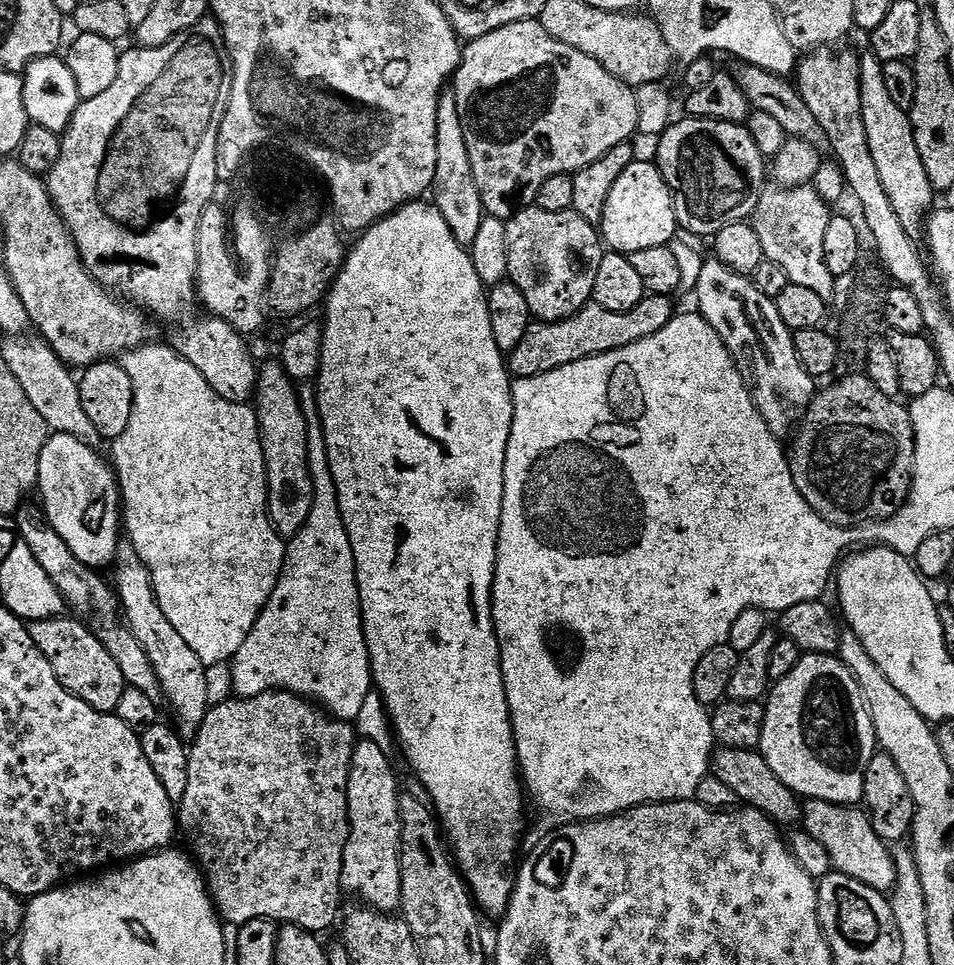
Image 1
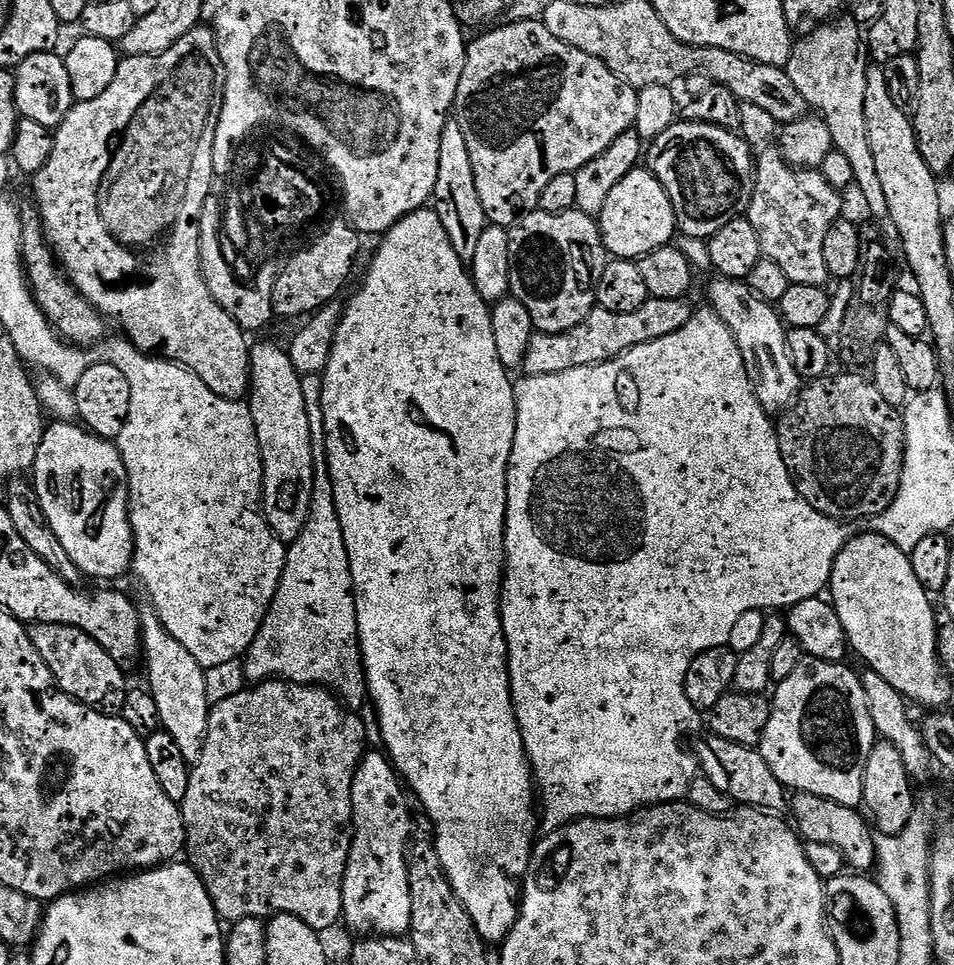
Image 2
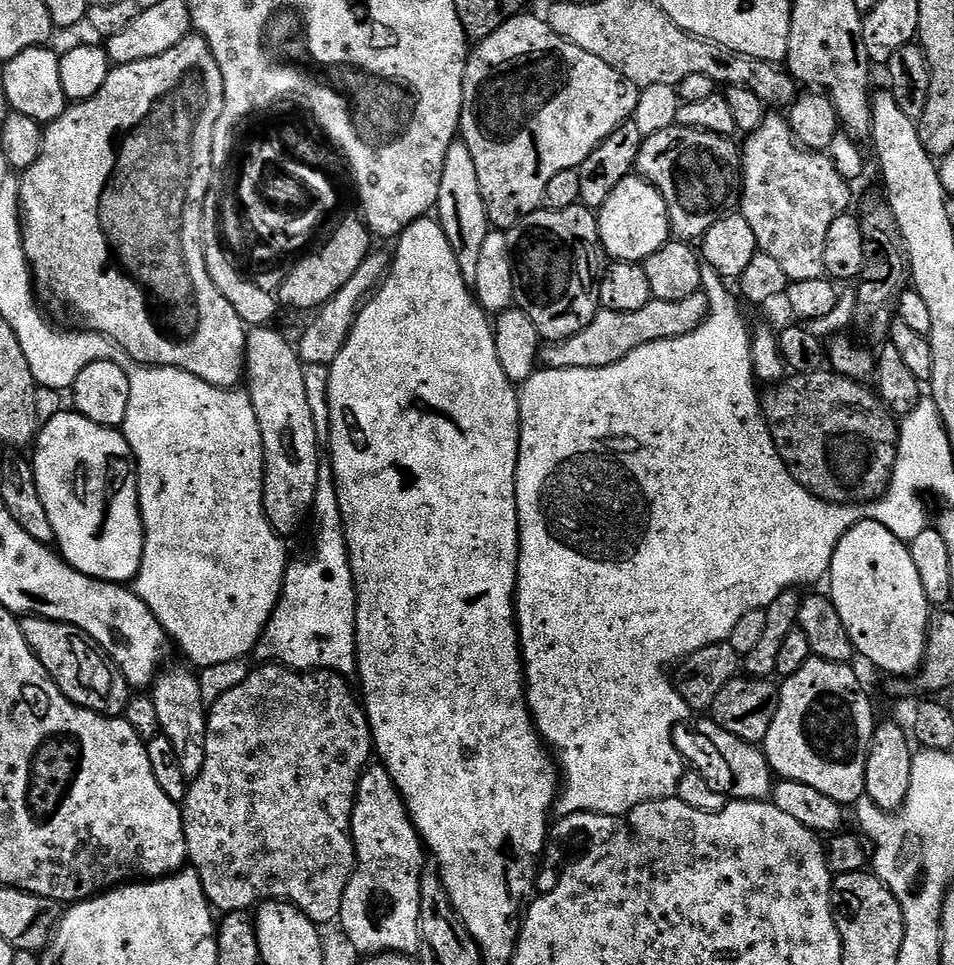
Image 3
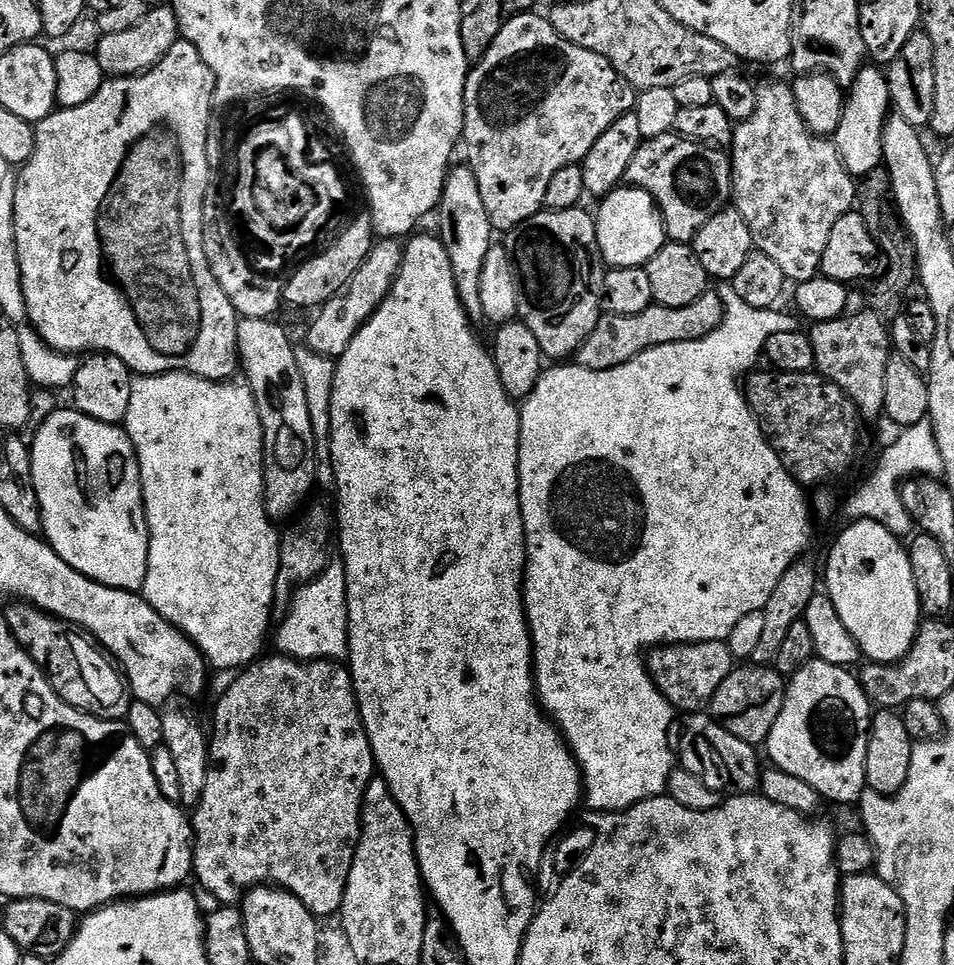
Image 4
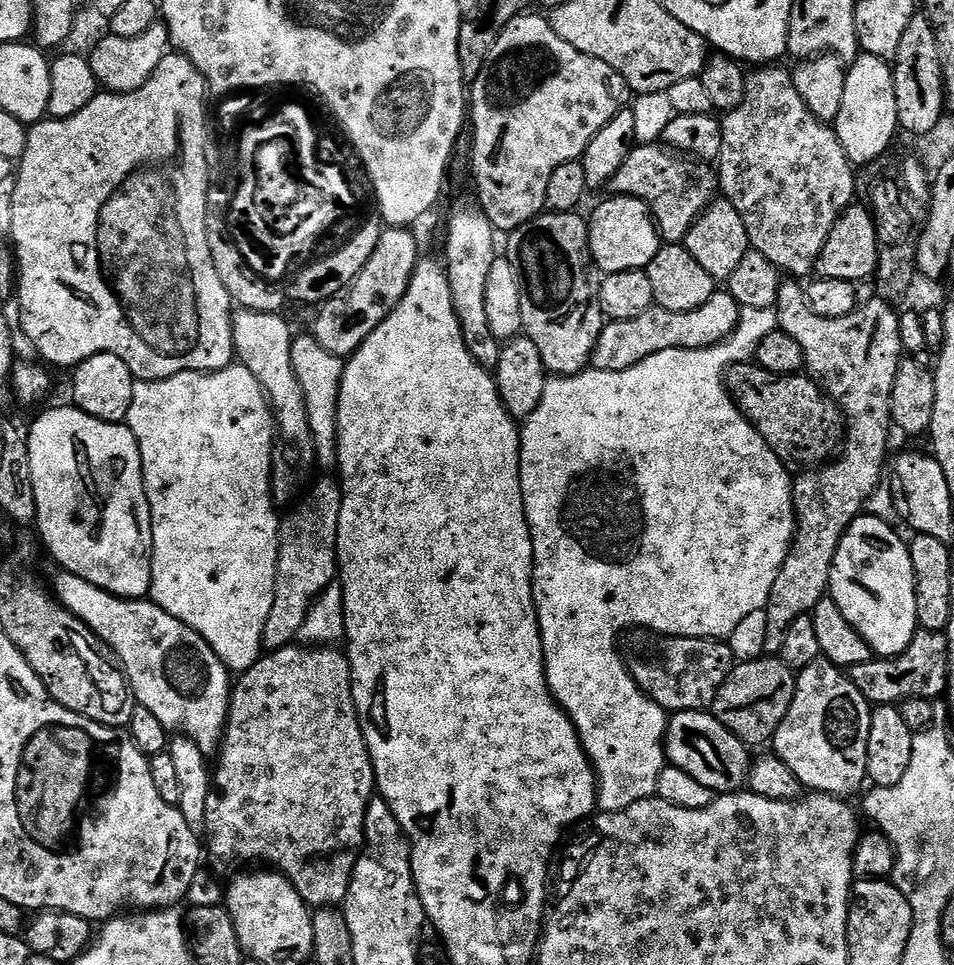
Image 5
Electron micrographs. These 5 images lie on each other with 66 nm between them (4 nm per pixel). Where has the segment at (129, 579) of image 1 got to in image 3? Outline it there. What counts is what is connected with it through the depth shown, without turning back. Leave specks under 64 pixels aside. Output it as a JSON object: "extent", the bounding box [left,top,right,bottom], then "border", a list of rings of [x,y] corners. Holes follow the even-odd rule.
{"extent":[150,668,208,782],"border":[[[172,668],[169,672],[161,671],[150,689],[152,701],[158,710],[161,733],[166,738],[170,738],[174,750],[178,753],[182,774],[186,774],[190,782],[196,780],[198,774],[202,774],[202,762],[206,762],[206,734],[208,733],[204,692],[196,681],[197,673],[192,672],[187,672],[184,668]]]}

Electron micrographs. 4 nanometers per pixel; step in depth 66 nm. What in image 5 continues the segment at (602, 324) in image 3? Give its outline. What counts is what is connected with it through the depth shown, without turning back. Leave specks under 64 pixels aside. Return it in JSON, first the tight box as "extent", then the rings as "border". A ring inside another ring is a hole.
{"extent":[591,290,740,372],"border":[[[718,290],[710,298],[710,302],[698,306],[698,310],[686,310],[682,314],[674,314],[674,310],[662,310],[654,306],[650,310],[646,310],[646,314],[638,314],[638,318],[608,320],[592,351],[591,367],[598,372],[630,370],[630,366],[650,358],[650,354],[662,354],[662,350],[670,350],[671,348],[702,350],[709,348],[728,339],[728,335],[736,329],[736,321],[739,320],[740,313],[740,303],[728,291]]]}

